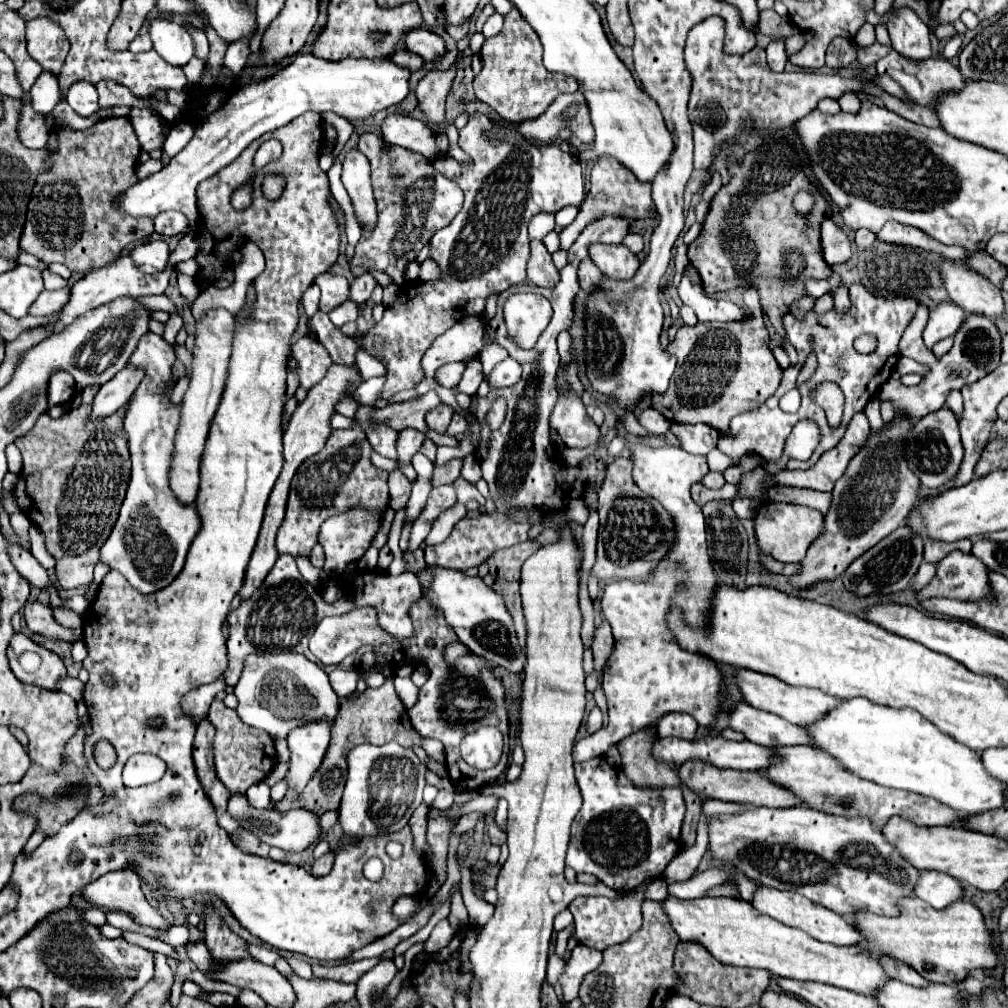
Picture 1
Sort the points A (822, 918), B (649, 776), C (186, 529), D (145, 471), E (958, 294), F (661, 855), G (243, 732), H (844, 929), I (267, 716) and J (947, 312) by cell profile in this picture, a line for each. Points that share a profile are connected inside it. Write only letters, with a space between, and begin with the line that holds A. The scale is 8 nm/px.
A H
B
C D
E
F
G
I
J

